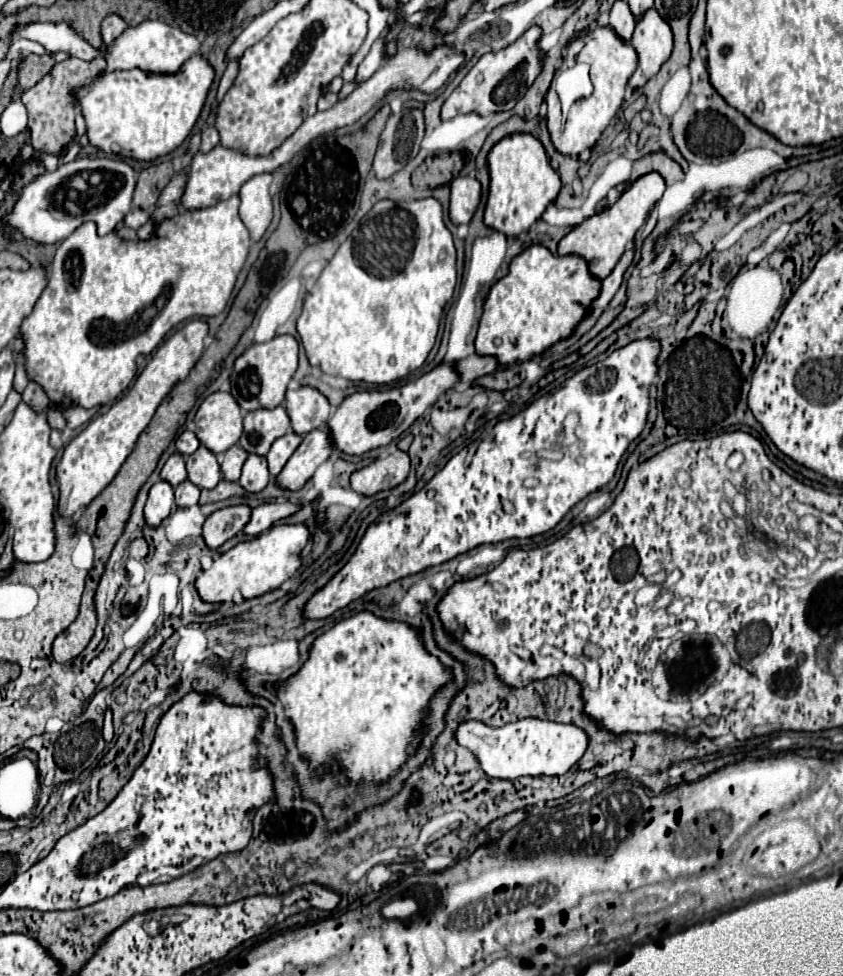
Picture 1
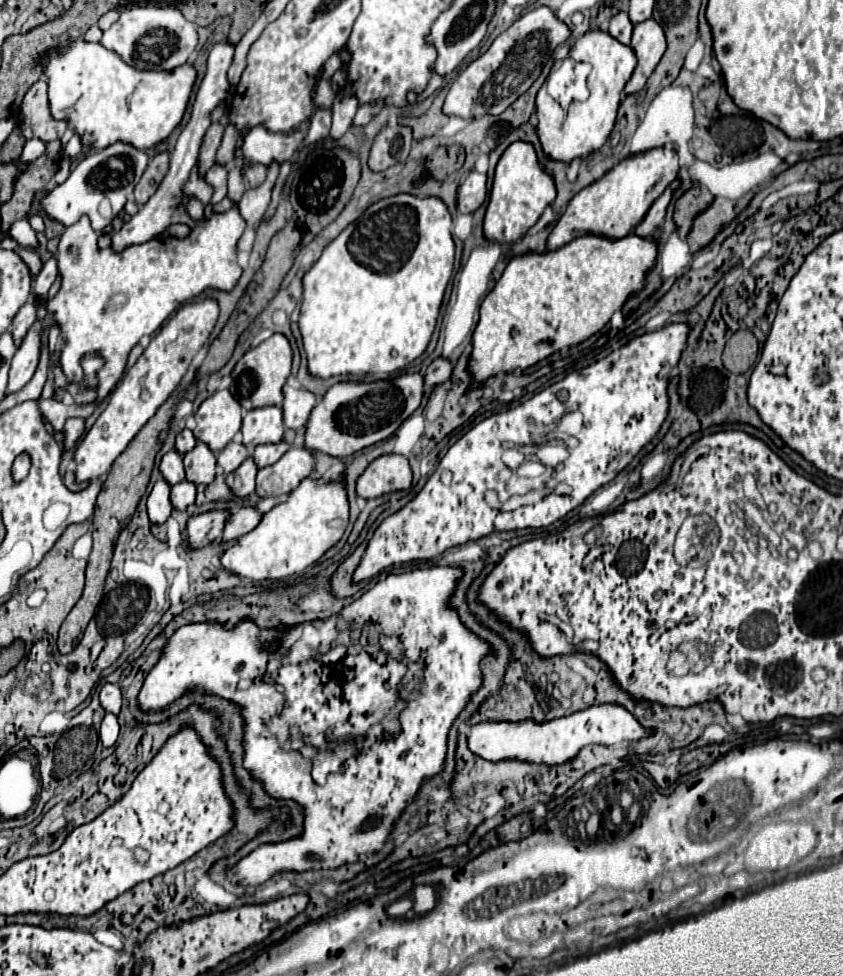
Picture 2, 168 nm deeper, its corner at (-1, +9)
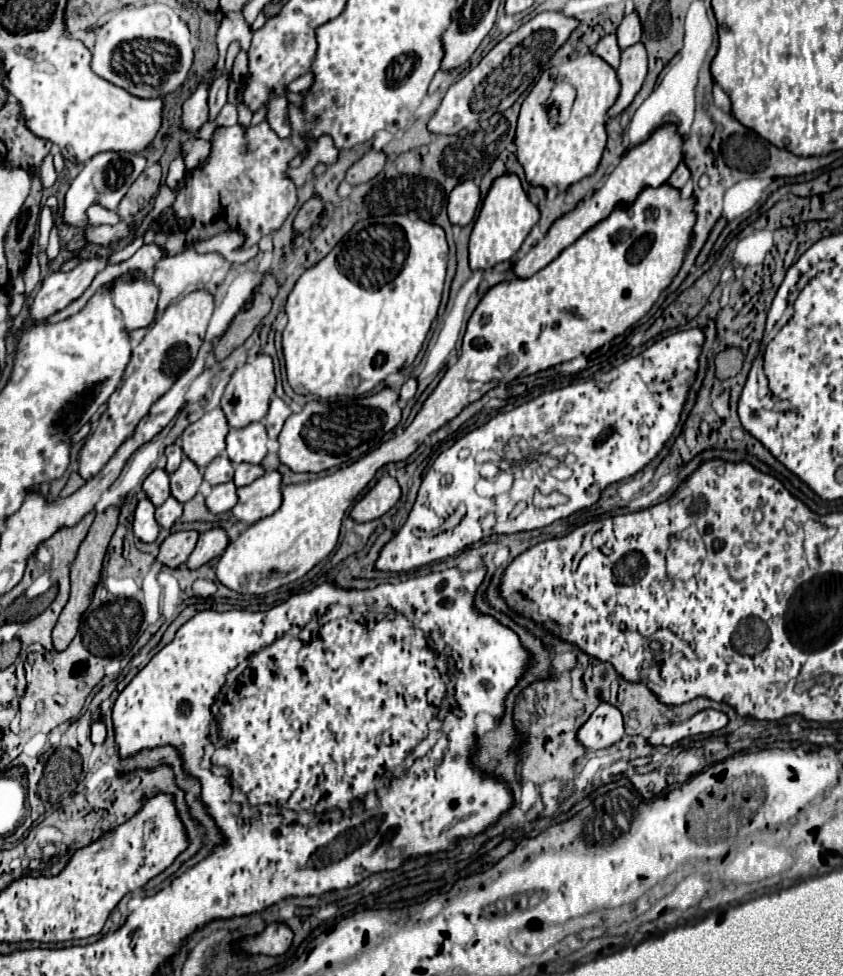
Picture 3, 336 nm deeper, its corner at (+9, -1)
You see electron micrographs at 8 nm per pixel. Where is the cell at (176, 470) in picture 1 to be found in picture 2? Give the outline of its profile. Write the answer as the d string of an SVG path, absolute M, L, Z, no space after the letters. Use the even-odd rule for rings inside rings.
M170 450L168 454L162 456L162 462L160 462L160 472L164 476L164 480L174 486L178 482L184 480L184 466L182 466L182 456L180 452L176 450Z

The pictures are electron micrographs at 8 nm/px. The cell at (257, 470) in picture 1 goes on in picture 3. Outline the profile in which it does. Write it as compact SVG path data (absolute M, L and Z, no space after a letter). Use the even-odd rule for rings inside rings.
M234 482L218 484L212 488L212 492L206 496L206 508L212 514L224 514L236 504L236 486Z

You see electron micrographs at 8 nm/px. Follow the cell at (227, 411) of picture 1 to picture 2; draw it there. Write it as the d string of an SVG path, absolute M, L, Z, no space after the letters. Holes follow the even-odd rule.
M218 390L200 404L194 418L194 436L208 444L212 452L220 452L240 430L242 406L228 390Z

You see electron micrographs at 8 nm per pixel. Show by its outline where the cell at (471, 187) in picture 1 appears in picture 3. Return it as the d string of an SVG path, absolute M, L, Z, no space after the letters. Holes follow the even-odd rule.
M466 180L466 184L458 184L448 200L448 218L452 224L466 226L472 222L480 202L480 188L476 182Z

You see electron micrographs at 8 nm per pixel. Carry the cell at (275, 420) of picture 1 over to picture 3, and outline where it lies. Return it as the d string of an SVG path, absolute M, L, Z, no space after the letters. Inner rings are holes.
M254 422L254 424L248 424L246 428L240 428L240 430L232 428L228 432L226 452L232 464L242 464L242 462L260 464L268 452L266 442L268 442L268 436L266 436L264 424Z

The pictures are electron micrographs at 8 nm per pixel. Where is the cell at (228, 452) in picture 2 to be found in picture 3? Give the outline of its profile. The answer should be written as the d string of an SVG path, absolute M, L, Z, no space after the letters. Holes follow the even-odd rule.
M220 454L218 458L214 458L204 470L204 480L210 486L218 486L218 484L230 482L232 476L234 476L234 466L230 464L230 458L226 454Z

